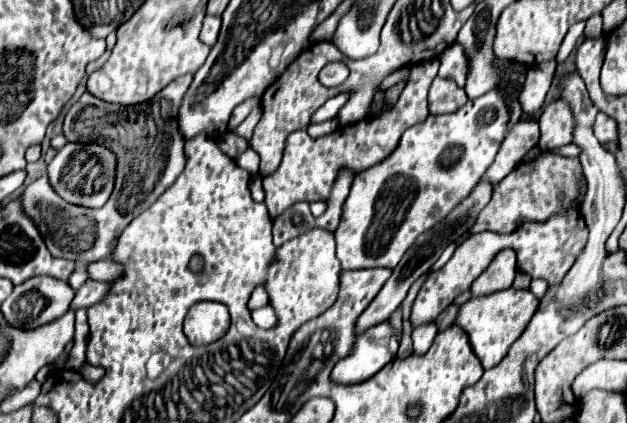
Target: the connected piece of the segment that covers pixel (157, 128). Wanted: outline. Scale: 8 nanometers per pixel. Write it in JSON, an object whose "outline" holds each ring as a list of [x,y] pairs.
{"outline":[[[181,75],[175,81],[171,81],[161,93],[157,93],[155,99],[135,107],[111,105],[93,97],[91,93],[83,93],[83,99],[77,101],[73,109],[69,109],[63,127],[67,141],[99,143],[105,145],[107,149],[113,149],[117,157],[117,173],[115,173],[115,189],[109,201],[101,209],[85,209],[81,205],[63,201],[53,191],[47,177],[41,177],[27,187],[25,193],[27,213],[37,223],[45,239],[45,245],[53,257],[71,259],[77,263],[93,263],[109,257],[121,231],[141,211],[151,207],[167,187],[173,185],[173,181],[185,167],[185,155],[183,155],[185,139],[181,137],[181,129],[177,127],[177,109],[181,107],[181,101],[189,85],[191,75]]]}

